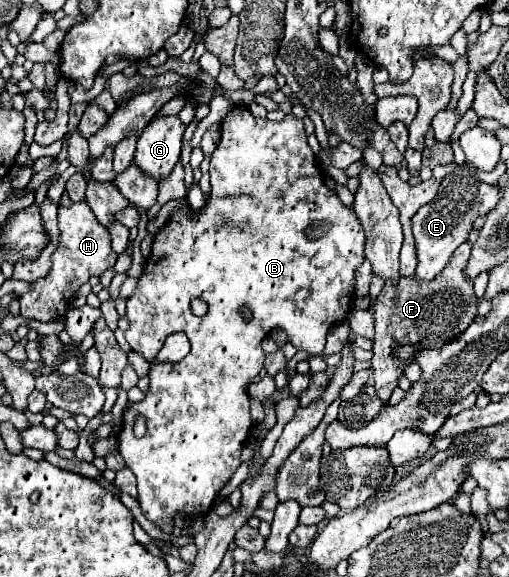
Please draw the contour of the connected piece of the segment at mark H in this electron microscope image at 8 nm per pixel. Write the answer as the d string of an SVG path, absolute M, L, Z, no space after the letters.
M86 200L70 202L70 206L58 206L58 228L60 242L52 254L52 268L44 278L30 282L30 292L20 296L20 314L24 318L34 318L40 322L50 322L66 314L68 302L78 292L78 288L90 280L90 276L100 276L106 268L116 264L118 254L110 246L108 230L94 218Z

